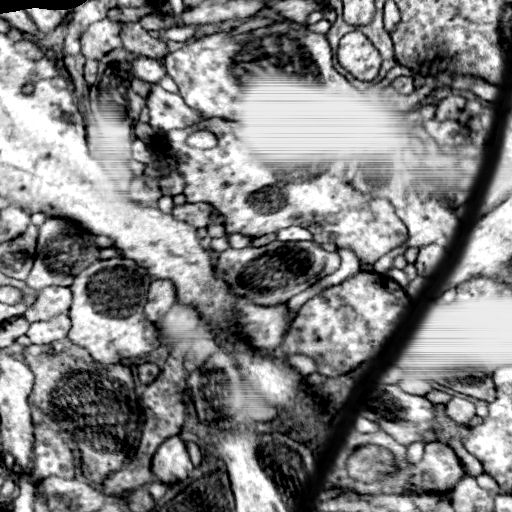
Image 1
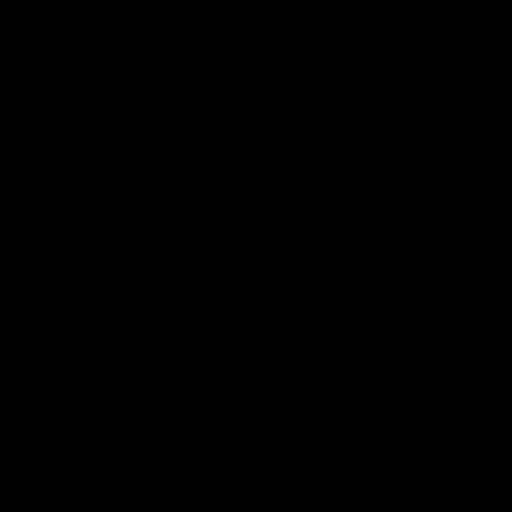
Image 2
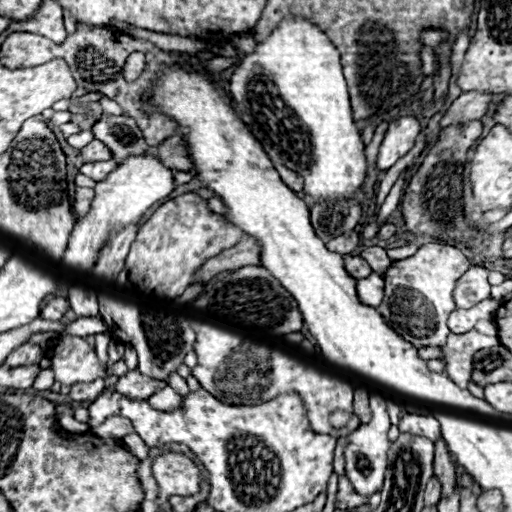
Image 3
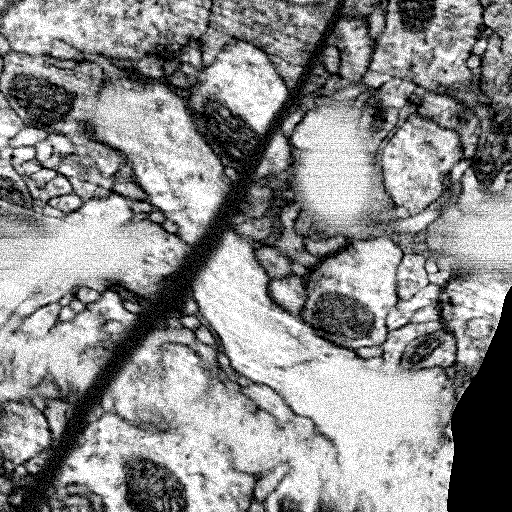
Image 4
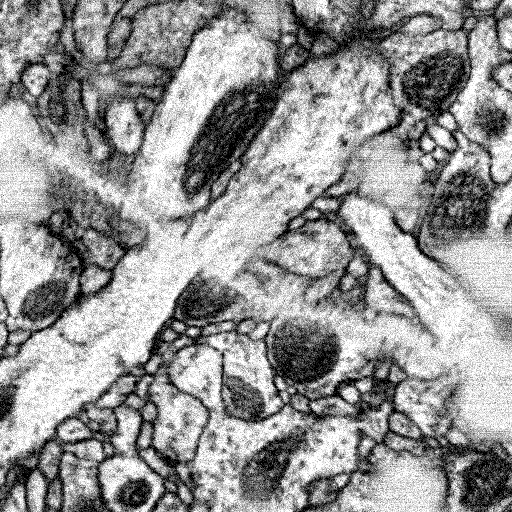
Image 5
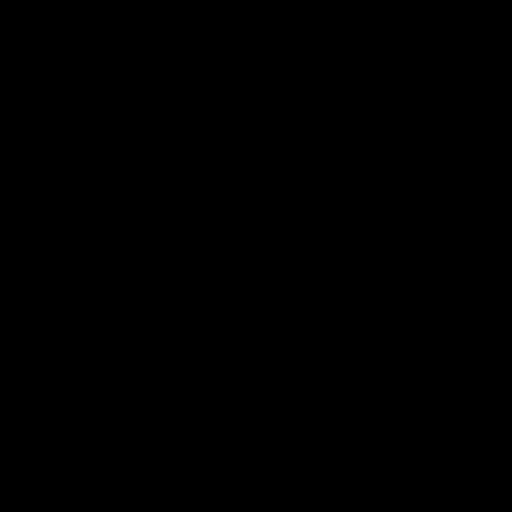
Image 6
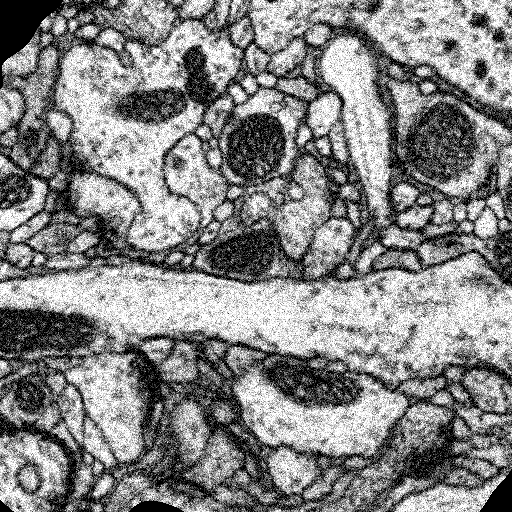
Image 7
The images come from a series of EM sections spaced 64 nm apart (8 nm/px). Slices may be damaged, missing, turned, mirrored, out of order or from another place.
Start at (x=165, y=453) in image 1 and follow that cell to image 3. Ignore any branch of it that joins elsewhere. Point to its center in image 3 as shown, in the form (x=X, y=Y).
(x=402, y=133)

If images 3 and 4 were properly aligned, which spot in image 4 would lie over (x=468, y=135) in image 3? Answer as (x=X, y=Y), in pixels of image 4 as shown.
(x=384, y=128)

